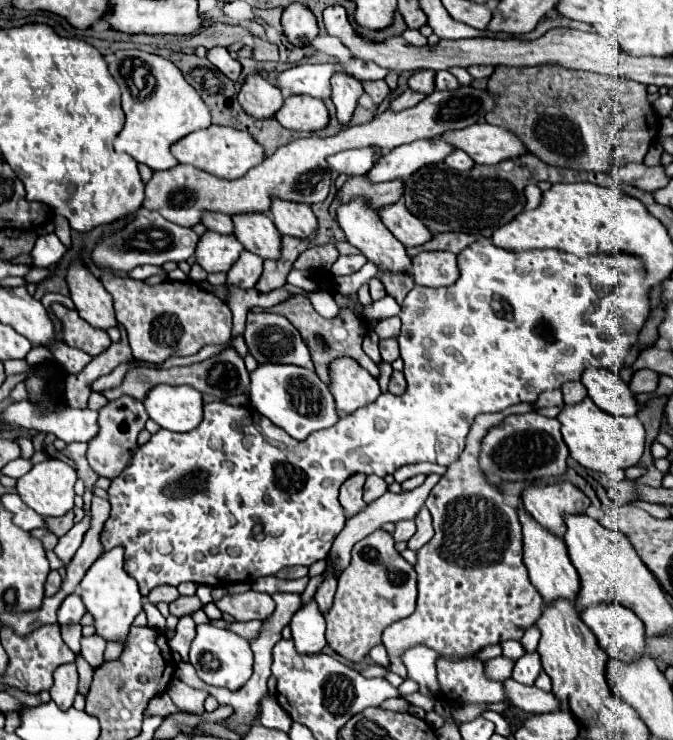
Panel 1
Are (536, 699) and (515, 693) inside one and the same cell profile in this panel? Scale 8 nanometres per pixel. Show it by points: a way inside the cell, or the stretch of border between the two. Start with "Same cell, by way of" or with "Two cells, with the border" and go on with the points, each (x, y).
Same cell, by way of (527, 702)

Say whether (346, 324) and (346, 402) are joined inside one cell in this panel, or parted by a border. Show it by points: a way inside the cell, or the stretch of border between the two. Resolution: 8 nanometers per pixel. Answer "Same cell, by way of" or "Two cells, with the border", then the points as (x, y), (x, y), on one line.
Two cells, with the border (330, 385), (330, 363), (334, 362), (334, 359), (342, 357), (352, 358), (363, 368), (366, 368), (373, 378), (377, 379)

